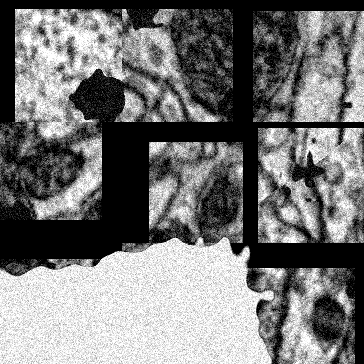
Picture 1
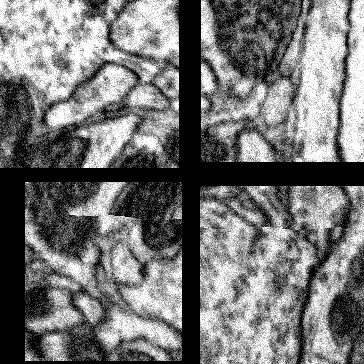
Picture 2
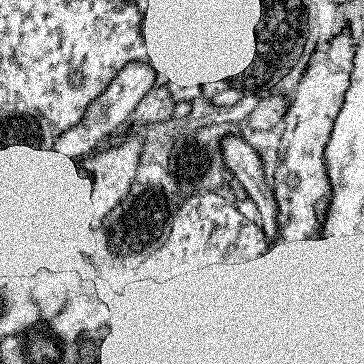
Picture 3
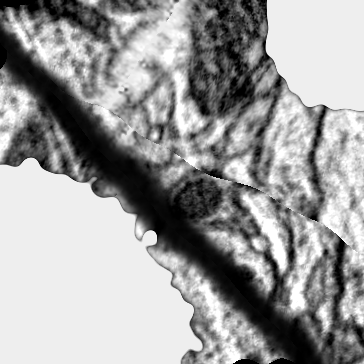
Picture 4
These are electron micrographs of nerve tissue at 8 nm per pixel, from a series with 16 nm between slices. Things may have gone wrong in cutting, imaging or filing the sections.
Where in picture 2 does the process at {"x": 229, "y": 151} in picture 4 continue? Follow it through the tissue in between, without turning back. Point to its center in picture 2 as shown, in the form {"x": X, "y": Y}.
{"x": 281, "y": 93}

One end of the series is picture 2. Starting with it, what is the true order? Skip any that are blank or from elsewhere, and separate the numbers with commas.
2, 3, 1, 4

